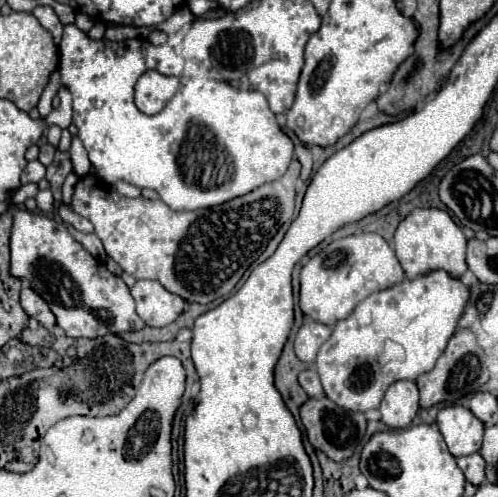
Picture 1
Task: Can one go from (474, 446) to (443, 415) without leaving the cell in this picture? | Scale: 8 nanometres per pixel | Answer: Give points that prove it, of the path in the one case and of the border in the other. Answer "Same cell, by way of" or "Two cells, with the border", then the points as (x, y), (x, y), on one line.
Same cell, by way of (460, 431)

